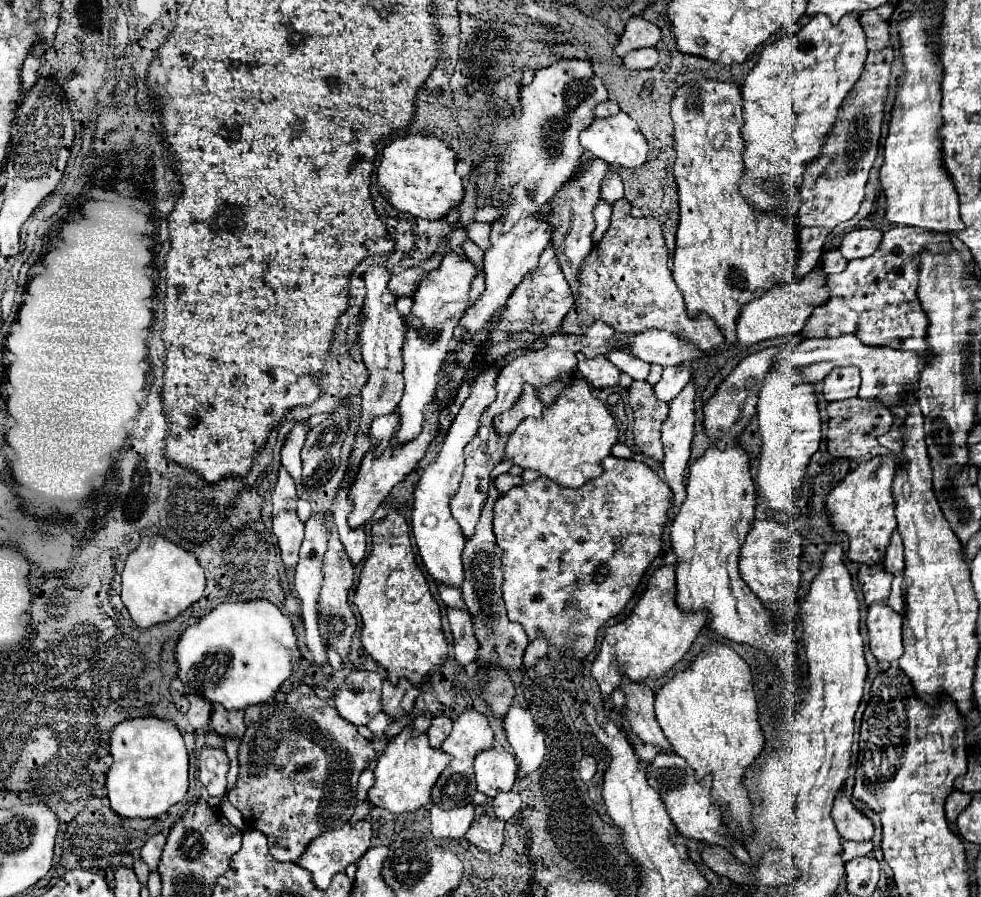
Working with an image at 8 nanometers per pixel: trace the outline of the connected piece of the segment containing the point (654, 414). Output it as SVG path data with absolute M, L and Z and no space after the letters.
M634 381L628 389L630 407L634 411L634 443L640 453L662 463L662 421L670 413L670 403L654 397L654 387L648 381Z

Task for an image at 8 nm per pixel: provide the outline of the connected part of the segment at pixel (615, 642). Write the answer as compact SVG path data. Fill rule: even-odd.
M664 565L654 571L654 575L648 579L648 587L636 599L632 613L606 629L600 653L592 663L592 675L600 685L602 697L608 697L620 685L622 673L626 673L632 681L646 681L650 677L648 673L654 673L654 677L664 677L668 669L684 659L692 641L706 625L708 613L704 609L684 613L676 605L674 571L676 565Z

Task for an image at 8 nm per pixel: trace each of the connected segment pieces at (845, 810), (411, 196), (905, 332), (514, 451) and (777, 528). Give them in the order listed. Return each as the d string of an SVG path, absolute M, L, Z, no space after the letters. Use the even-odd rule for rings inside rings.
M840 789L836 795L832 819L834 819L836 829L842 835L842 839L866 841L866 839L872 839L872 835L874 835L872 819L854 807L850 797L846 797L844 789Z
M424 135L396 139L384 149L378 167L378 187L398 211L430 221L444 219L464 197L462 177L456 173L454 151L436 137Z
M896 227L884 233L882 245L878 245L878 253L862 259L862 261L850 261L848 267L842 273L826 275L826 287L830 291L830 299L824 305L818 305L810 319L806 321L804 329L800 331L800 337L838 337L844 333L856 335L866 345L888 345L894 349L906 349L916 351L918 355L926 353L926 313L922 313L920 301L916 297L918 287L918 253L922 249L930 249L934 253L948 249L950 239L946 235L934 235L926 233L922 229L914 227Z
M574 379L572 385L556 399L556 403L552 407L544 409L542 419L528 417L518 425L518 429L508 437L504 461L510 459L512 463L516 463L522 469L538 471L542 477L548 477L562 487L580 487L588 479L604 473L600 463L604 457L610 455L610 449L616 441L618 441L618 429L616 429L612 415L608 413L608 407L602 401L598 401L596 397L592 397L590 387L584 379Z
M754 519L752 529L746 535L746 545L740 551L740 577L754 591L762 603L772 601L790 601L794 599L800 585L800 553L802 553L800 535L792 533L786 525L766 519Z

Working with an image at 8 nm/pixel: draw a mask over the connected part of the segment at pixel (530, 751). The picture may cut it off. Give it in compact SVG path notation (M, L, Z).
M510 707L504 719L504 729L508 735L508 743L514 749L520 777L528 777L534 773L544 761L544 733L534 723L532 715L526 709Z

